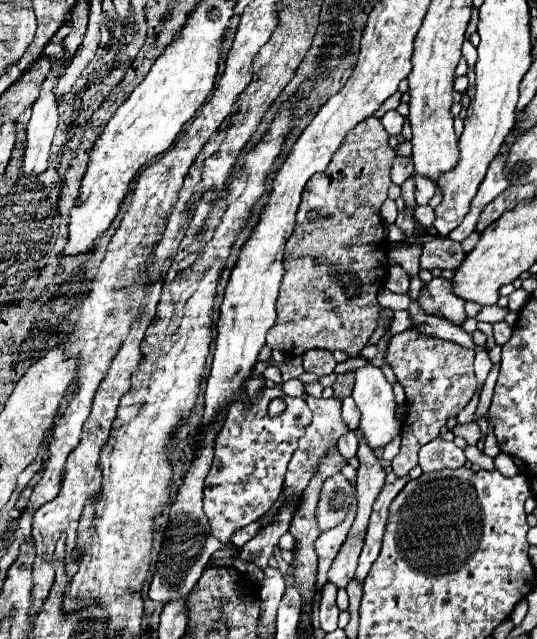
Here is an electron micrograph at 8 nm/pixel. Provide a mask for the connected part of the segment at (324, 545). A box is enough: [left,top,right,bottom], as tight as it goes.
[314,478,358,586]

